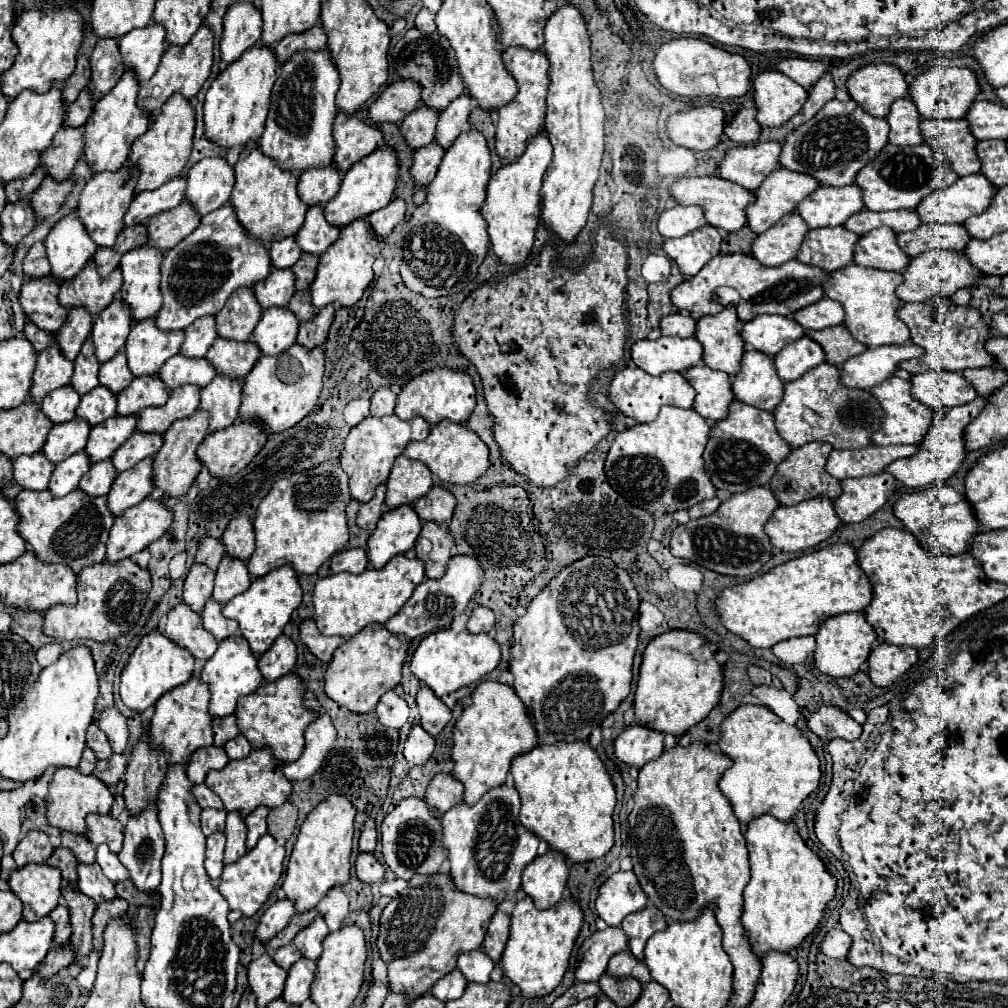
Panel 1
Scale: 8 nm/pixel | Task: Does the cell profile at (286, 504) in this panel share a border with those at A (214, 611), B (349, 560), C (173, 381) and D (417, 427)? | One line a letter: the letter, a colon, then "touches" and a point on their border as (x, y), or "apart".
A: apart
B: touches (337, 552)
C: apart
D: touches (348, 477)

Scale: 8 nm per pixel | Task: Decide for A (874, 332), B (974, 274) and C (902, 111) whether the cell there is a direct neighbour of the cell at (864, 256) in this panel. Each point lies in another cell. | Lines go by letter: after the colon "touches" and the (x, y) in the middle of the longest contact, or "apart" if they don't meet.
A: touches (876, 268)
B: touches (907, 266)
C: apart

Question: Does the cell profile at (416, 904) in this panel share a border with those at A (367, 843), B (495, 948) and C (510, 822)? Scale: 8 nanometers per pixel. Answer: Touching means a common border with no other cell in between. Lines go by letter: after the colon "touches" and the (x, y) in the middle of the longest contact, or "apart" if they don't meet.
A: apart
B: touches (487, 928)
C: touches (469, 892)

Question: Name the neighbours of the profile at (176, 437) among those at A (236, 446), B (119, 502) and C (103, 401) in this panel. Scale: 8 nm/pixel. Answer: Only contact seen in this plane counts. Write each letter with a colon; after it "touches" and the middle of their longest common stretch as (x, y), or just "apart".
A: touches (198, 447)
B: touches (152, 473)
C: apart

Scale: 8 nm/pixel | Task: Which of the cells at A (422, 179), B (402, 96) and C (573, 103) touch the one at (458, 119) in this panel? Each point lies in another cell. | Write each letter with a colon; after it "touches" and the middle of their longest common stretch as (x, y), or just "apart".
A: touches (439, 144)
B: apart
C: apart

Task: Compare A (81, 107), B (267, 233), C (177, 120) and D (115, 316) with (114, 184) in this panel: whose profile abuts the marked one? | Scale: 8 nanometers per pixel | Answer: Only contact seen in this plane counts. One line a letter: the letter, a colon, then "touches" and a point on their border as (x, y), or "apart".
A: apart
B: apart
C: touches (138, 177)
D: apart

